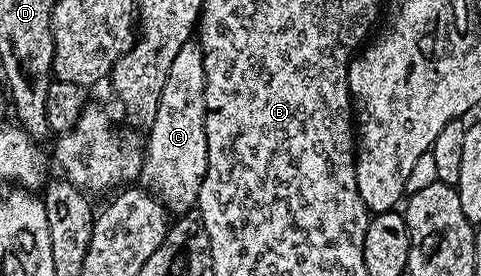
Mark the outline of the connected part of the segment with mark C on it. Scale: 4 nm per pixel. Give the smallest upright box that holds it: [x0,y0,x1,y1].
[141,40,207,216]

